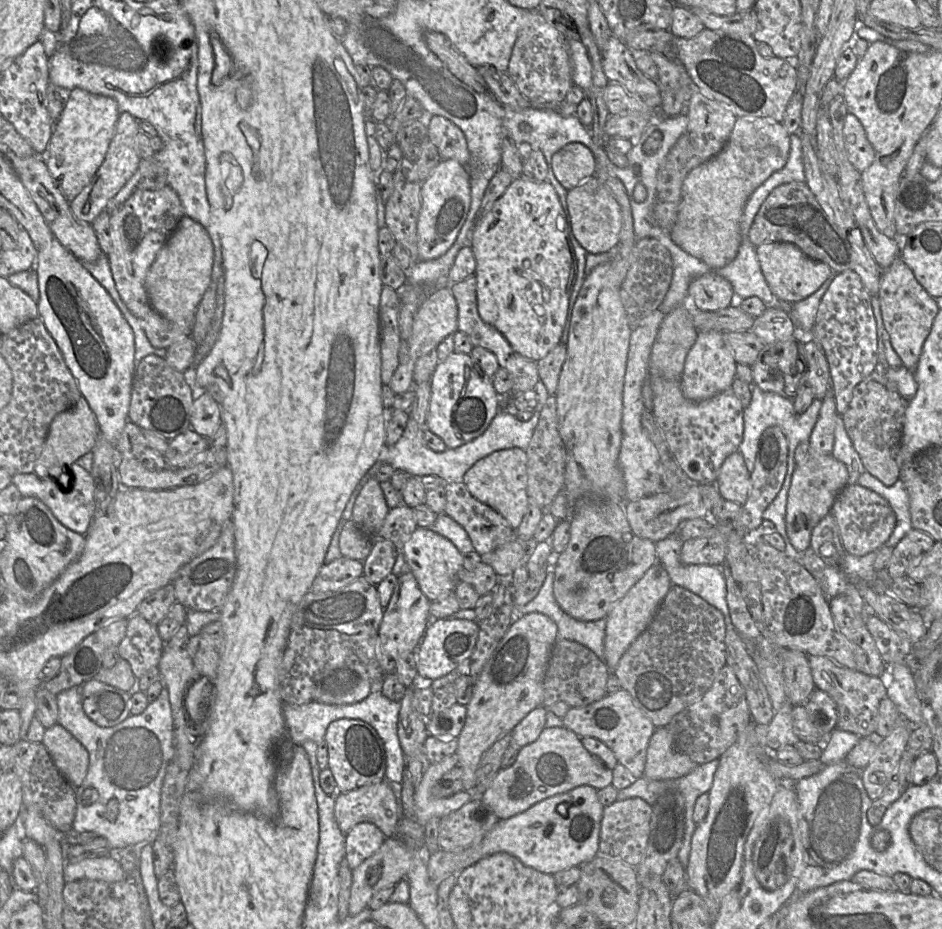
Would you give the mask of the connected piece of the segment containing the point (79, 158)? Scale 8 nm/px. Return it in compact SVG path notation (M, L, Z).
M74 88L60 118L54 124L52 137L42 155L58 188L70 203L91 181L105 159L120 116L117 102L108 96Z

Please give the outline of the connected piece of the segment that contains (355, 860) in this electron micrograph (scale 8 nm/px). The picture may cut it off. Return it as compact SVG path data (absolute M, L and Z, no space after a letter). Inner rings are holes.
M362 822L356 824L346 834L346 859L351 870L371 857L383 844L386 837L374 824Z

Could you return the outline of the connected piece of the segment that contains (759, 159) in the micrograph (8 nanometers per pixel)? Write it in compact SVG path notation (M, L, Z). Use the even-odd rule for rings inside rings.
M760 117L737 118L730 138L720 153L693 169L682 185L683 200L670 234L673 242L691 256L701 260L712 270L720 269L737 256L741 244L741 218L750 195L774 172L787 163L790 134L781 122Z

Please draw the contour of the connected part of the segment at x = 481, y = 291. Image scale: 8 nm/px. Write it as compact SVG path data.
M521 176L514 178L504 194L494 203L491 211L483 218L480 225L474 226L471 247L476 259L477 308L481 319L497 329L517 353L532 361L540 361L561 342L568 314L569 300L577 276L577 259L570 238L570 229L559 196L551 183L547 180L534 182Z

